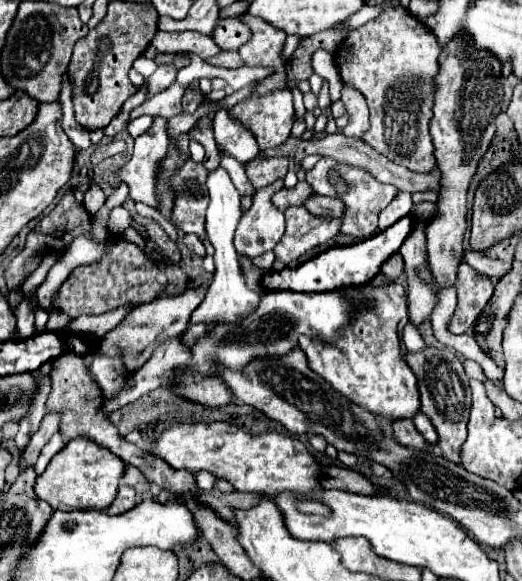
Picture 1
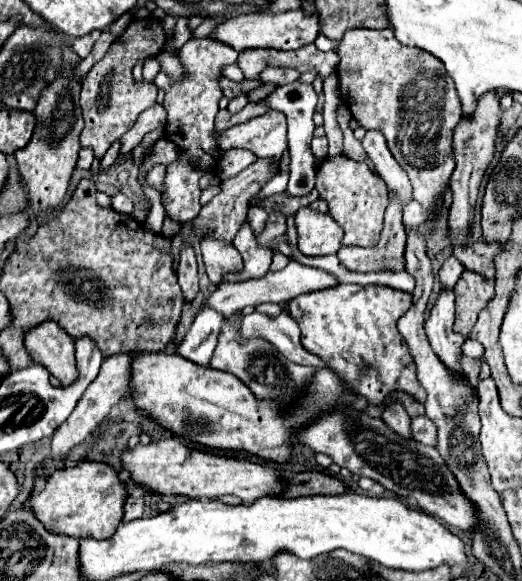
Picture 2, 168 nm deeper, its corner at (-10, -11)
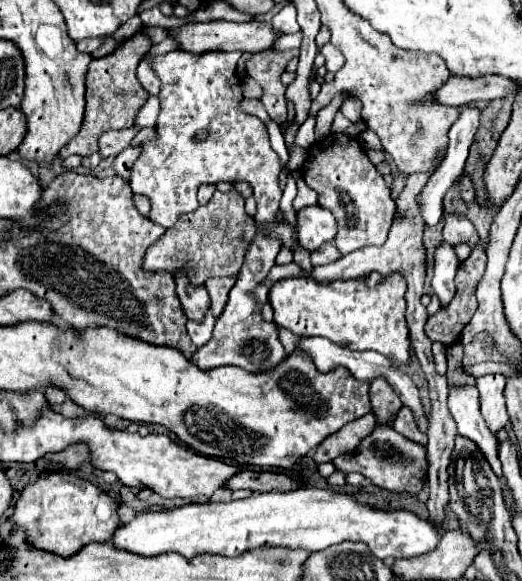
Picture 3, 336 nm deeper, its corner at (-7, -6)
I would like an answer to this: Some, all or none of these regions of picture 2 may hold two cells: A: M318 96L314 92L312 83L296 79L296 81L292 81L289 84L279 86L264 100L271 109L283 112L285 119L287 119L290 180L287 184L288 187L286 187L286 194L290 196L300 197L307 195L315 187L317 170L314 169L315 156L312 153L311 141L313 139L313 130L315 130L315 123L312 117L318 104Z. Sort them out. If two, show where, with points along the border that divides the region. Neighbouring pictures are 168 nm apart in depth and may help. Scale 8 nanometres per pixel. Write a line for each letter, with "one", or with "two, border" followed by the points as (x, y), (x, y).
A: one

